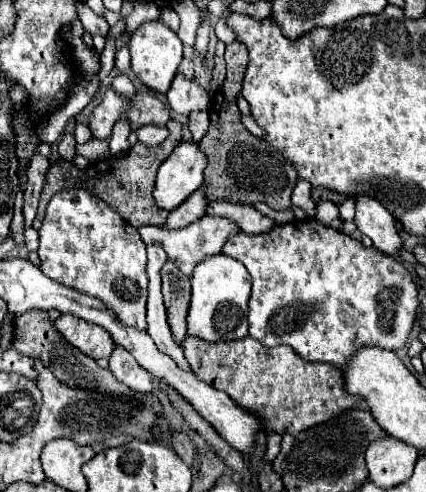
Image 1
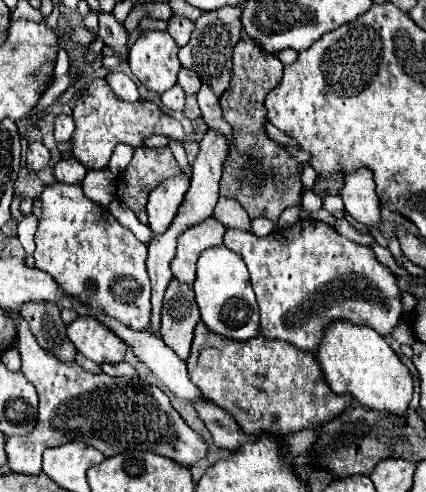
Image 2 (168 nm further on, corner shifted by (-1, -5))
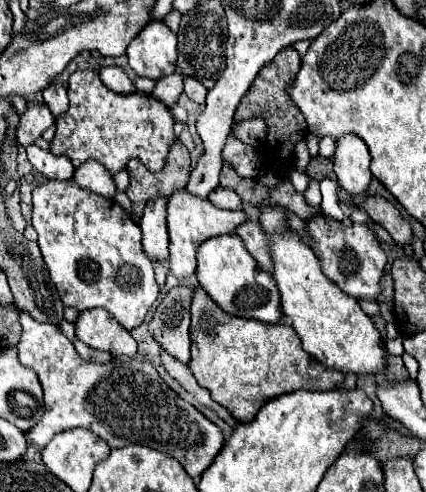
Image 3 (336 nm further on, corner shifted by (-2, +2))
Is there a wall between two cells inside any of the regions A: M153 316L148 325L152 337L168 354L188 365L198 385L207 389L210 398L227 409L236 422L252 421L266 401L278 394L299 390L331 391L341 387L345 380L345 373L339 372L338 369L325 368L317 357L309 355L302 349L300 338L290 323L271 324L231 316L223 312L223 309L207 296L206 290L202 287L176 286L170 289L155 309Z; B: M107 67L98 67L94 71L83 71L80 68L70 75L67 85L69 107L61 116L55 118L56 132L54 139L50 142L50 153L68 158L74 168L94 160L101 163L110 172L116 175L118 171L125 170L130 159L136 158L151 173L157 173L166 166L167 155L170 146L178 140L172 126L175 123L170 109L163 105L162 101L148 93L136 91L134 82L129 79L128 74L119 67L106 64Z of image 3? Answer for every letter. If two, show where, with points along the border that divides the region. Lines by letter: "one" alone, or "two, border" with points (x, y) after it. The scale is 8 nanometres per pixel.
A: two, border (194, 288), (189, 304), (190, 322), (188, 333), (190, 337), (190, 358), (186, 363)
B: two, border (98, 69), (99, 78), (110, 89), (122, 93), (135, 91)

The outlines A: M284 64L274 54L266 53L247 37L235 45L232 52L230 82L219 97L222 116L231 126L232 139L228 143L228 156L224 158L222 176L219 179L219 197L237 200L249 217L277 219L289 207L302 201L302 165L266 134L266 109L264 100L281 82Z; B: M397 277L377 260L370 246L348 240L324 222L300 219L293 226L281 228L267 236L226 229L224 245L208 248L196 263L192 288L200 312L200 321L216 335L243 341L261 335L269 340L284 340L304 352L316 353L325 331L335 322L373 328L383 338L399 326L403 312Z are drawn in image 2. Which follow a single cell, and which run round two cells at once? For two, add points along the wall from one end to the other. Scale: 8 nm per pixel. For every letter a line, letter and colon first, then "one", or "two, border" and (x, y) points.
A: one
B: two, border (223, 245), (234, 251), (242, 259), (248, 271), (258, 308), (259, 334)

